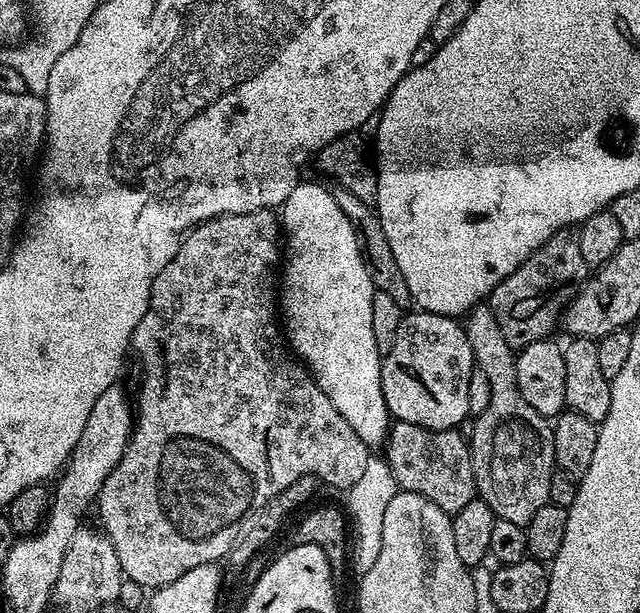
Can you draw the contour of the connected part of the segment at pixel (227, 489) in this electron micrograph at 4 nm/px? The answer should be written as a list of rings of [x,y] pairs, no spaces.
[[[258,210],[257,212],[245,212],[244,214],[222,214],[216,218],[211,218],[208,222],[200,222],[193,229],[187,231],[185,237],[180,241],[177,252],[173,256],[173,260],[169,260],[169,264],[165,264],[165,268],[161,268],[161,272],[157,276],[157,280],[153,280],[153,288],[149,296],[149,308],[145,312],[145,316],[141,316],[141,324],[137,324],[137,328],[131,337],[131,345],[134,353],[139,353],[139,362],[143,365],[143,383],[139,386],[139,402],[137,398],[137,417],[133,422],[131,432],[131,442],[125,448],[125,452],[121,456],[121,460],[117,464],[117,468],[113,468],[113,472],[109,472],[109,476],[103,481],[103,486],[99,489],[97,495],[97,507],[99,506],[99,518],[103,521],[101,527],[102,533],[113,544],[113,548],[117,552],[117,560],[123,569],[124,579],[136,582],[138,586],[144,588],[158,588],[169,584],[173,580],[177,580],[177,576],[185,576],[185,572],[189,572],[189,568],[197,568],[197,564],[209,564],[210,562],[219,562],[226,559],[231,553],[231,547],[235,542],[235,538],[239,536],[238,526],[243,518],[248,517],[256,510],[261,509],[274,495],[277,488],[282,488],[293,484],[295,478],[312,474],[319,478],[320,483],[331,486],[336,486],[340,492],[346,491],[353,484],[357,484],[357,480],[365,472],[365,464],[369,457],[369,447],[363,443],[361,436],[357,436],[357,432],[353,432],[353,428],[349,428],[349,420],[345,420],[345,416],[341,416],[341,412],[337,412],[337,408],[333,408],[333,400],[329,400],[329,396],[325,396],[325,392],[321,392],[321,388],[311,377],[306,365],[289,349],[288,343],[285,341],[284,335],[281,333],[281,322],[277,317],[277,267],[281,262],[281,222],[277,217],[275,210]]]

